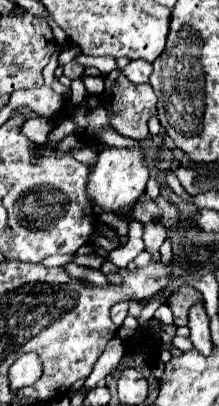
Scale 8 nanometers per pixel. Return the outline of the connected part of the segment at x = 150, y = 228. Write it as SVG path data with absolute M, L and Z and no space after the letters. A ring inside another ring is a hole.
M145 224L145 232L143 232L143 240L145 240L145 250L151 254L151 260L161 260L161 244L165 242L165 234L167 228L161 224Z

